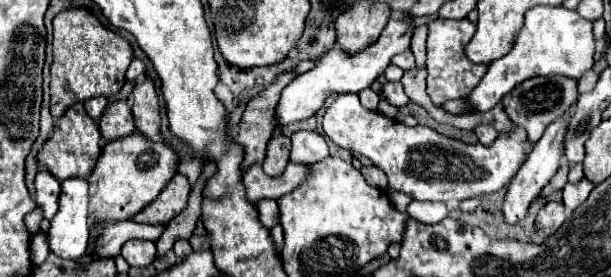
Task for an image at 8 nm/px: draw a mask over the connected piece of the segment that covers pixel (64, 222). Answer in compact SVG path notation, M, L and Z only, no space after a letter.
M65 179L61 181L59 211L55 213L49 231L45 233L49 251L63 259L79 259L89 245L87 227L87 181Z

